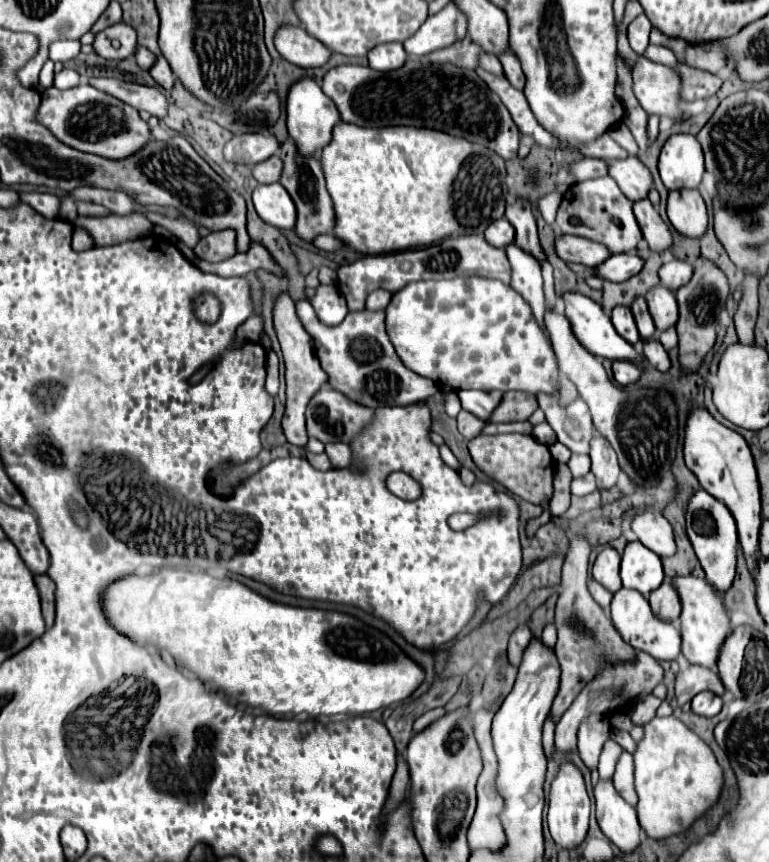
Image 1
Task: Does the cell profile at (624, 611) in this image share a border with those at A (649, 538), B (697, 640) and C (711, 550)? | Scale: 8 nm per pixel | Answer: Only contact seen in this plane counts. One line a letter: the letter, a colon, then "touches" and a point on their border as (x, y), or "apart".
A: apart
B: touches (680, 638)
C: apart

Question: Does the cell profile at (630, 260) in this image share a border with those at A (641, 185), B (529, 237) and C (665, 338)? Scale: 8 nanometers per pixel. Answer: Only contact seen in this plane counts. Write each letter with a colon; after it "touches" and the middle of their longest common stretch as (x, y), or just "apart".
A: apart
B: apart
C: apart

